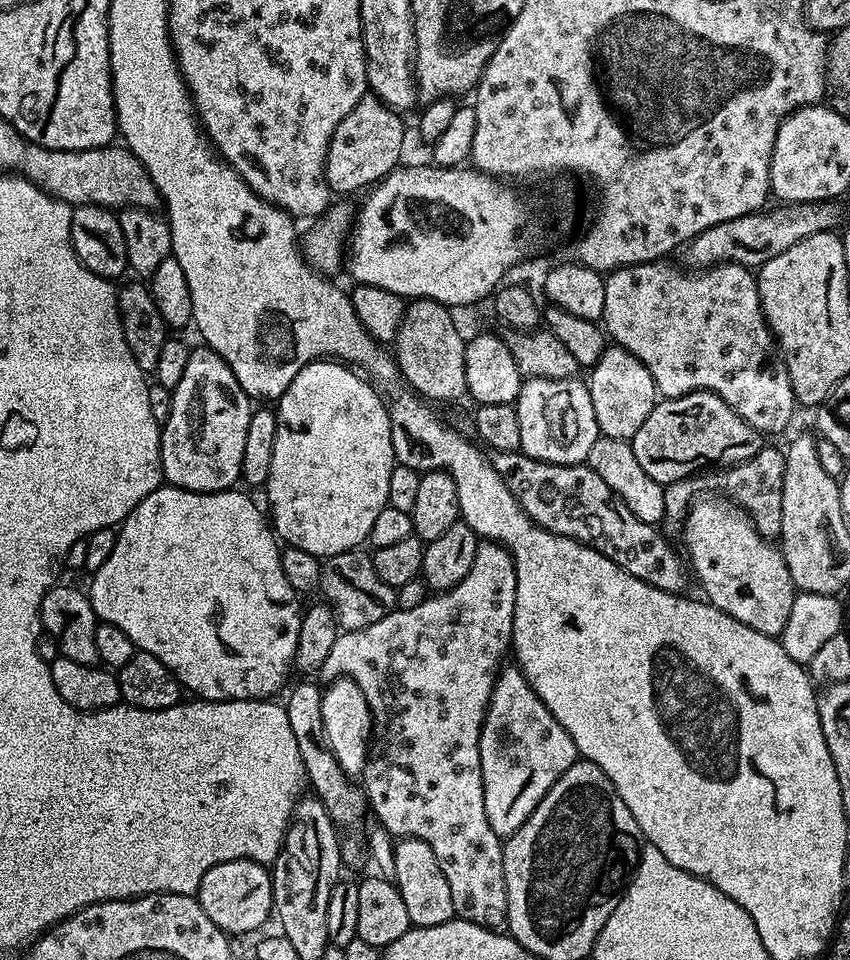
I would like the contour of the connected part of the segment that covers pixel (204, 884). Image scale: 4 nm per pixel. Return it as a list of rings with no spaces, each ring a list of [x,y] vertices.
[[[231,860],[218,866],[210,866],[206,874],[202,874],[200,889],[195,892],[202,910],[206,910],[206,918],[214,922],[226,934],[232,932],[259,933],[268,916],[273,915],[272,906],[272,874],[265,865],[253,860]]]

